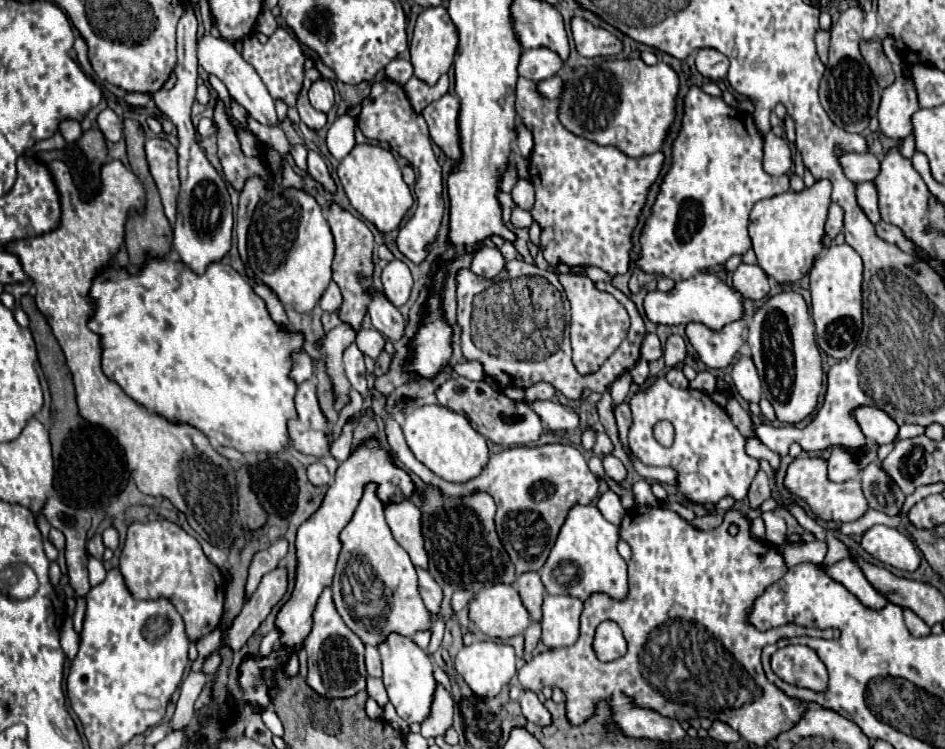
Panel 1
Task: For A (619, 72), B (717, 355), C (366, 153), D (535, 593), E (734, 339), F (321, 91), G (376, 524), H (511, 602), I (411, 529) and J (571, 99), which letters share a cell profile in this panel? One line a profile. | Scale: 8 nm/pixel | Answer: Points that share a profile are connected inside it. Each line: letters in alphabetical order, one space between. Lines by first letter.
A J
B E
C
D
F
G
H
I

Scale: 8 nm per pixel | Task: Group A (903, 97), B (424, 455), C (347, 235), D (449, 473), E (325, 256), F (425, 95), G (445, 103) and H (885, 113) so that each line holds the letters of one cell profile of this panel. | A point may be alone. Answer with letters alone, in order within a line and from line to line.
A H
B D
C
E
F
G

